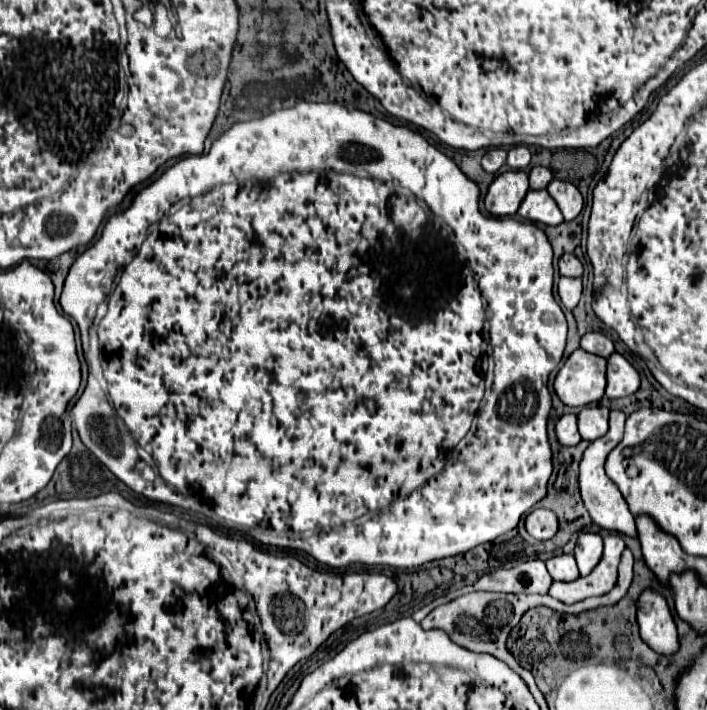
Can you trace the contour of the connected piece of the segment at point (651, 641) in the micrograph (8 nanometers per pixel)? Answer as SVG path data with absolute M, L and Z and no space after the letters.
M646 589L638 599L638 625L642 641L658 655L670 657L678 653L680 641L666 599Z

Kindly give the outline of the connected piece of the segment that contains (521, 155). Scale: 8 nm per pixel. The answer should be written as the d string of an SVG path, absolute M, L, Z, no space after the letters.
M514 145L508 151L508 165L512 169L526 169L530 163L530 151L526 145Z

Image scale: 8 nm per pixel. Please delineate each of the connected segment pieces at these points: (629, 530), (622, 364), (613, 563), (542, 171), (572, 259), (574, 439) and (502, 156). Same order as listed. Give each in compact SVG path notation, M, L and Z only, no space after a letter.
M612 411L610 413L610 429L604 437L592 441L588 445L588 449L584 451L584 457L580 461L580 493L582 493L582 501L592 517L592 521L602 527L602 529L612 529L616 533L624 533L630 537L636 537L636 521L630 515L626 501L622 499L622 493L618 491L618 487L614 487L614 483L610 481L610 477L604 473L604 463L608 453L622 441L624 435L624 421L626 421L626 413L622 411Z
M614 353L608 359L608 385L606 385L606 397L618 399L636 393L640 387L640 375L638 371L624 359L624 355Z
M604 535L604 555L602 563L586 577L578 577L570 583L554 581L550 587L550 597L562 603L578 603L588 597L606 595L618 579L618 563L624 551L624 541L618 535Z
M532 167L532 171L530 171L530 189L546 189L550 179L552 179L550 169L546 169L546 167Z
M564 253L558 261L558 267L560 267L560 275L564 275L564 277L580 277L584 271L580 259L572 253Z
M566 413L560 417L560 421L556 423L556 435L562 445L578 445L580 443L580 433L578 433L574 413Z
M490 149L482 157L482 169L488 173L496 173L506 163L506 149Z

